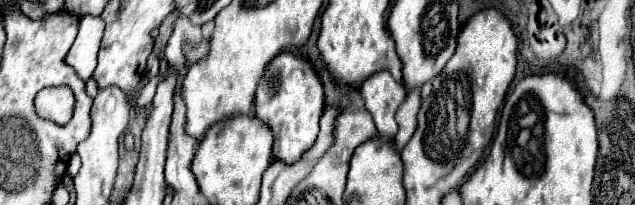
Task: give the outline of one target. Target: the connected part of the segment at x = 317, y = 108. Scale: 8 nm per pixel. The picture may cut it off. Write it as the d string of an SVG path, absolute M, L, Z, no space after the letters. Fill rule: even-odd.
M281 52L275 56L259 80L255 94L255 114L271 128L275 136L273 156L287 164L297 162L303 152L315 144L319 134L319 118L323 114L323 86L313 72L311 62L291 52Z

